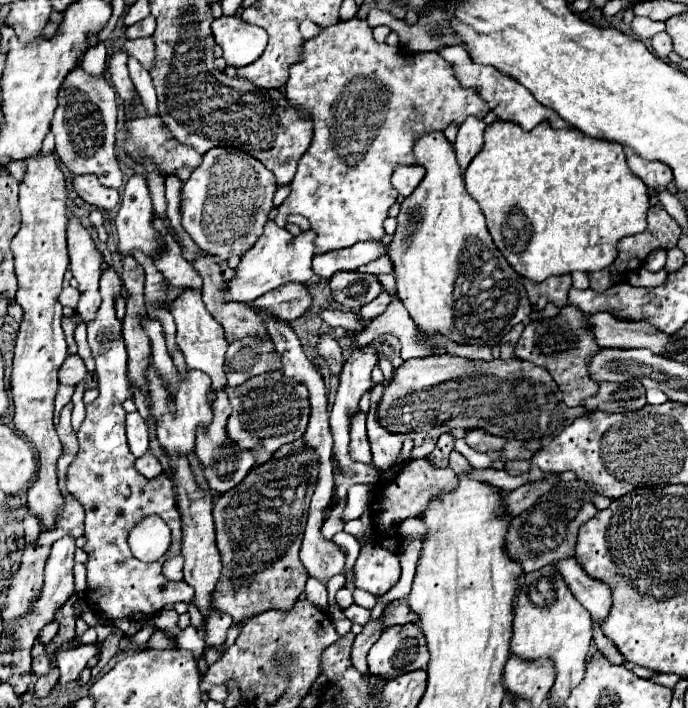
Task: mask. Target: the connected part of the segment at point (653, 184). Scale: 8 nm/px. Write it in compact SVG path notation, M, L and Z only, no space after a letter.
M624 146L624 152L626 152L626 158L628 158L628 166L630 170L644 180L644 184L650 188L650 190L656 190L656 188L664 188L670 184L672 180L672 170L664 164L664 162L652 162L652 160L644 160L640 158L632 148Z

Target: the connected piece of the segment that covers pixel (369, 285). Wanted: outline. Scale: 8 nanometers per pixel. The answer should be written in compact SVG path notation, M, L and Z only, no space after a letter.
M338 272L330 278L330 290L338 304L358 310L374 300L382 292L382 286L374 274Z

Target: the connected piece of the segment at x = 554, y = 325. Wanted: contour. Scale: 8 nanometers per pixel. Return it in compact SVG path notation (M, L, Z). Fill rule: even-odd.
M566 306L556 318L530 322L514 348L514 356L520 360L528 360L532 364L540 364L542 368L548 368L560 392L564 394L564 404L578 406L588 396L594 396L598 392L598 384L588 376L588 362L596 350L598 346L586 324L586 314L574 306Z

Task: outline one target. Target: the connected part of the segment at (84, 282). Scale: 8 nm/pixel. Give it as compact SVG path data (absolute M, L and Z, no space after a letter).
M76 216L68 220L68 252L70 252L70 270L78 282L80 302L76 312L80 314L82 322L92 322L100 308L100 292L98 280L104 268L102 252L96 248L90 232L80 224Z

